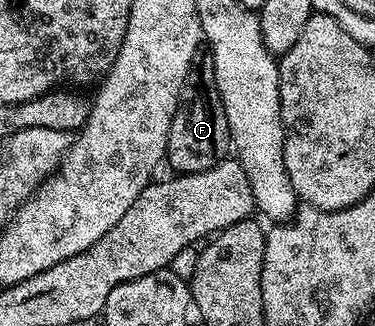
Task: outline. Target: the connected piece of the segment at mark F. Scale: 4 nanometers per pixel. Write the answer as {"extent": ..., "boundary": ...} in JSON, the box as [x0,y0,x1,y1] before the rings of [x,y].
{"extent":[164,54,231,174],"boundary":[[[202,54],[195,59],[190,79],[182,88],[182,99],[172,118],[164,160],[178,174],[203,172],[227,159],[231,148],[228,118],[224,118],[224,106],[220,102],[220,90],[216,86],[214,59],[208,54]]]}

